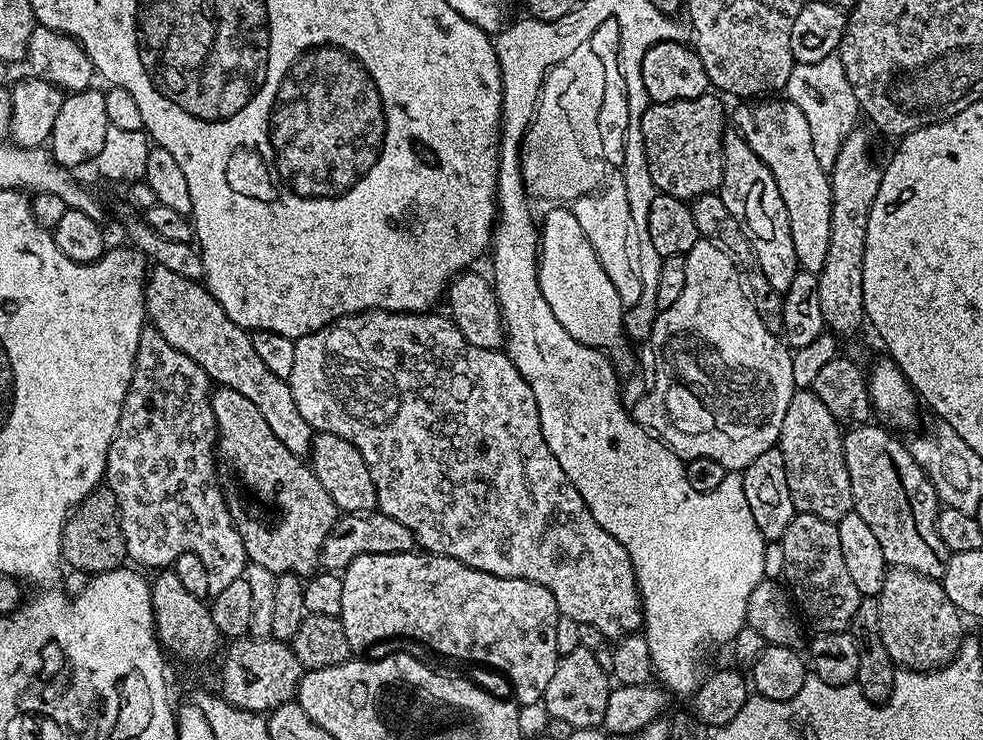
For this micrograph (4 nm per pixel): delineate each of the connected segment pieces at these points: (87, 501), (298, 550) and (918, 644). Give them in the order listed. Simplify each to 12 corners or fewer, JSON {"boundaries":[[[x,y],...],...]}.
{"boundaries":[[[98,486],[71,509],[60,560],[80,572],[125,563],[116,499]],[[217,387],[218,483],[249,561],[312,576],[336,503]],[[889,567],[882,646],[904,670],[957,656],[965,621],[940,580]]]}

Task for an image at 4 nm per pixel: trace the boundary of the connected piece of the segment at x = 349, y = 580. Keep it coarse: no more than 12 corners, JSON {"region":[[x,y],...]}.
{"region":[[413,550],[342,572],[353,650],[409,636],[505,672],[554,678],[554,594]]}

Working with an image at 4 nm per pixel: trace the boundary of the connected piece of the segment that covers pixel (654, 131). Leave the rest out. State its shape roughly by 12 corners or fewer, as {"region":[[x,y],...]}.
{"region":[[719,95],[649,103],[657,193],[691,202],[722,182]]}

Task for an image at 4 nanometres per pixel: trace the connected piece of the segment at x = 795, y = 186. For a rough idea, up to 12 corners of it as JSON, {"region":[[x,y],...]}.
{"region":[[788,98],[736,124],[786,202],[797,265],[830,250],[832,186]]}

